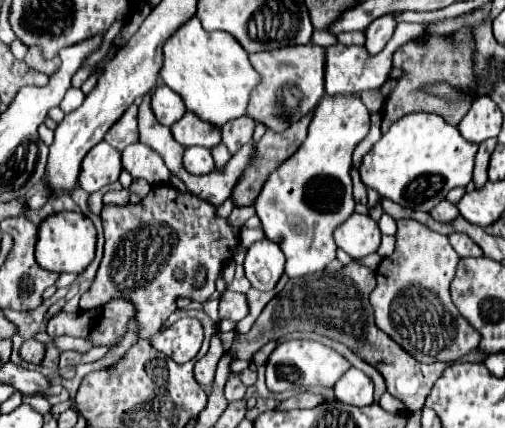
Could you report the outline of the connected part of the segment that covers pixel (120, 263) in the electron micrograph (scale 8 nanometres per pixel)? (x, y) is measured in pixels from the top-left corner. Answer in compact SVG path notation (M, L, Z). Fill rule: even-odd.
M153 185L147 197L143 197L139 203L127 203L127 205L105 205L101 211L103 219L103 231L105 231L105 255L99 265L97 277L87 293L81 295L79 309L93 309L101 303L107 303L113 297L127 297L129 301L137 303L137 323L139 323L139 335L151 339L153 345L157 345L157 351L165 353L177 363L185 363L197 355L197 351L189 351L191 341L175 339L171 335L161 335L161 325L165 319L177 309L179 297L191 297L197 303L205 303L215 293L215 283L225 267L235 255L235 249L239 245L241 229L229 223L227 217L217 217L217 207L209 201L199 199L197 195L191 195L189 191L177 191L171 185ZM173 265L183 271L183 279L177 281L173 275ZM197 265L207 267L207 283L201 289L191 289L191 273Z

